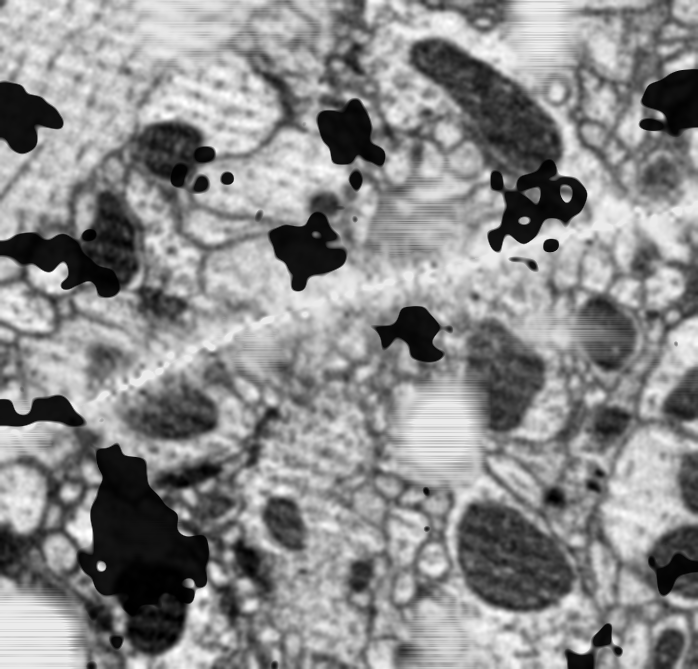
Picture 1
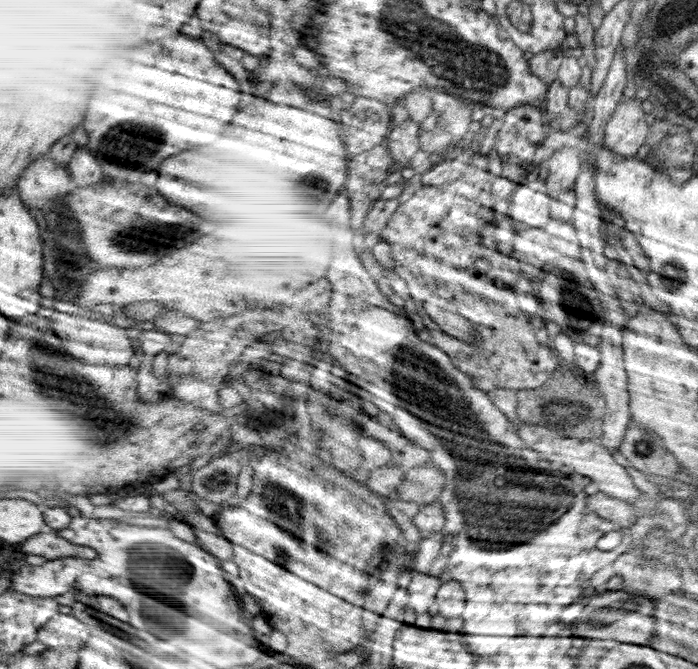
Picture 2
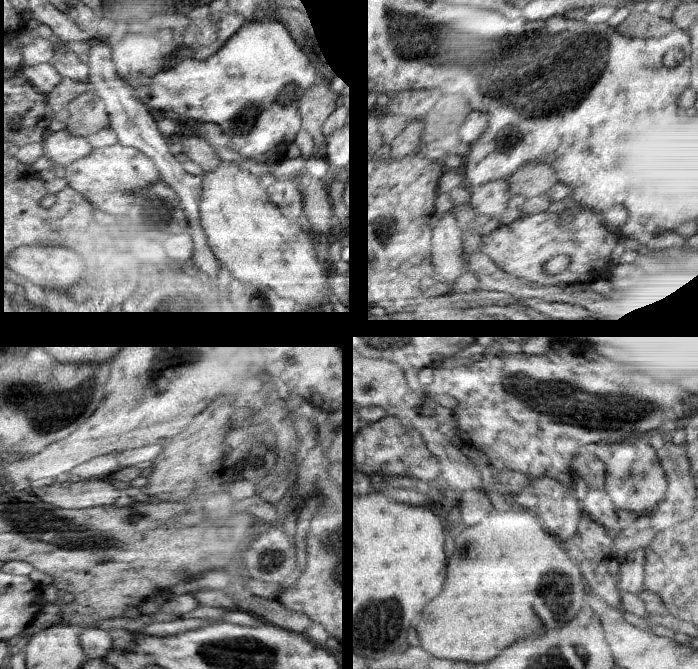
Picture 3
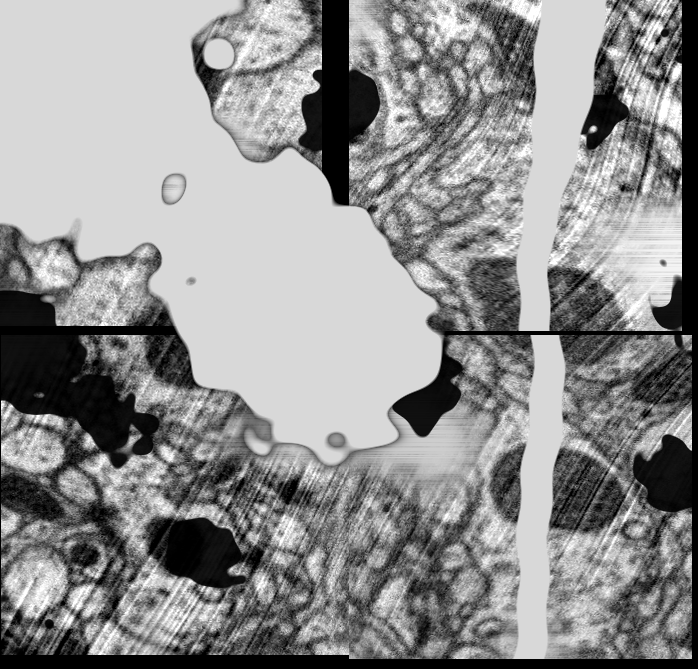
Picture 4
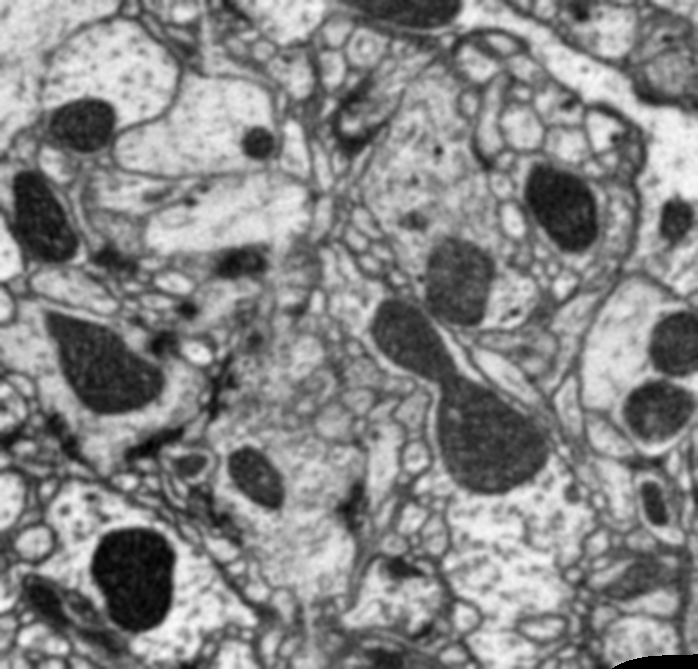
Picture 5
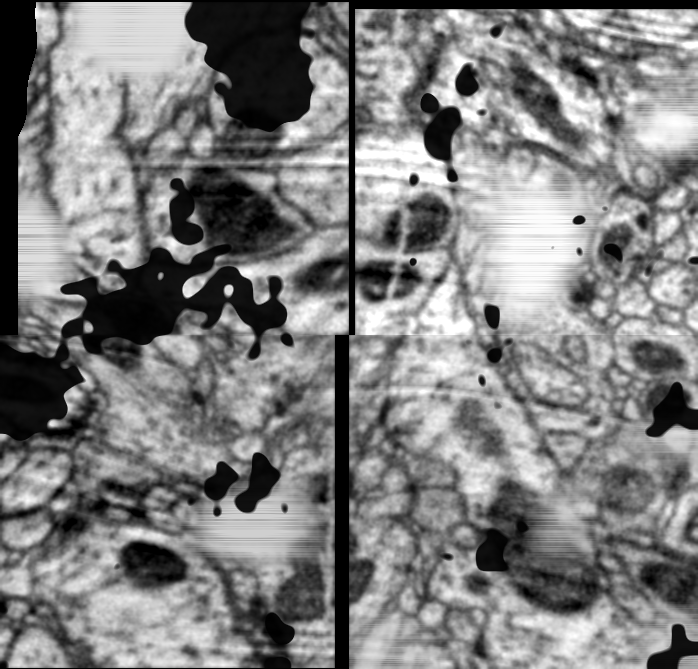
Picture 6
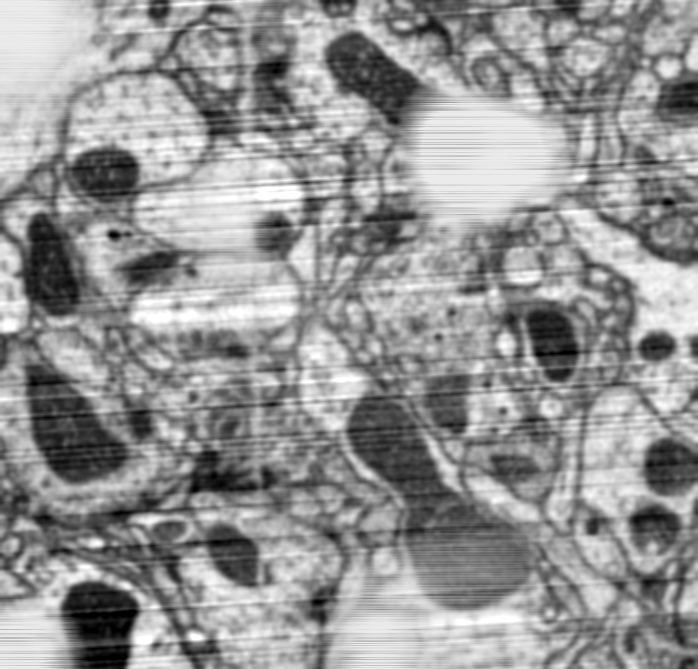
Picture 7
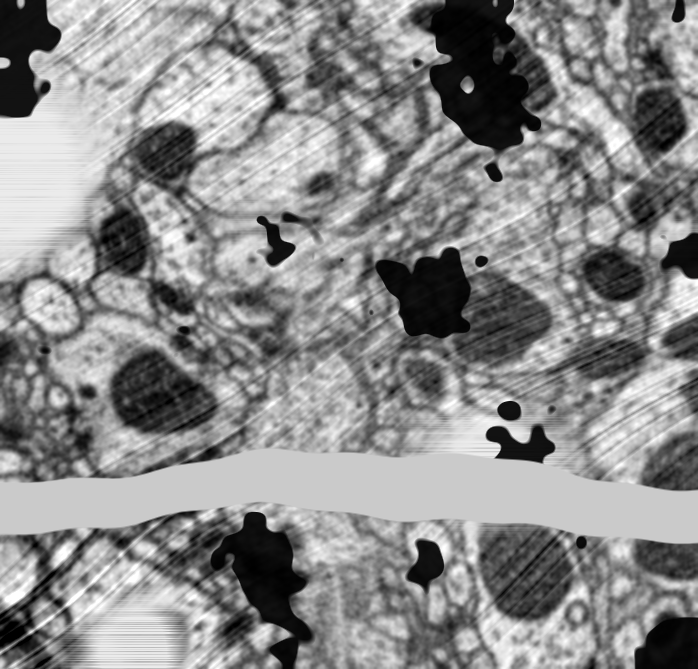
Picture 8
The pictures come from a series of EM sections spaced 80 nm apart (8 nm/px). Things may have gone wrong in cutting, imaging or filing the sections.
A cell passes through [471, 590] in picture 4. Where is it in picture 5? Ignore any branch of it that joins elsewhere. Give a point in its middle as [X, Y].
[435, 537]

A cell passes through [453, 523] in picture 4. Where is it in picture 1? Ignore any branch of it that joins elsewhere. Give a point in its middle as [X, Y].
[435, 561]

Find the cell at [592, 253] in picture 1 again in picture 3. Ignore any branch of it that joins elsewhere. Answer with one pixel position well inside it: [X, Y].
[65, 149]

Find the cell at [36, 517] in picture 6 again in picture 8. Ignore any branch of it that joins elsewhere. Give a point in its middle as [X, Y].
[47, 617]

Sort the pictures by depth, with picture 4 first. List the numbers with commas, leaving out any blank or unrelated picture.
4, 8, 1, 5, 7, 2, 3, 6

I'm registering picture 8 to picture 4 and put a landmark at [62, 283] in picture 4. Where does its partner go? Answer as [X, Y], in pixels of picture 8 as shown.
[70, 335]

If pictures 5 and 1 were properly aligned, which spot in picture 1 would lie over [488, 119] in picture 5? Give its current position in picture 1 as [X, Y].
[566, 257]

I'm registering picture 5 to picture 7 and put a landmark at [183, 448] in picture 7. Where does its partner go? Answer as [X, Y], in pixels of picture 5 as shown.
[204, 373]

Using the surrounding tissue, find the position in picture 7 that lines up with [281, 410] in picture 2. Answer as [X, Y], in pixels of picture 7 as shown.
[239, 467]

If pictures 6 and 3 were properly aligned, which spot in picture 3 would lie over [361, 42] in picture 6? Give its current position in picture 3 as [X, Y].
[405, 457]

